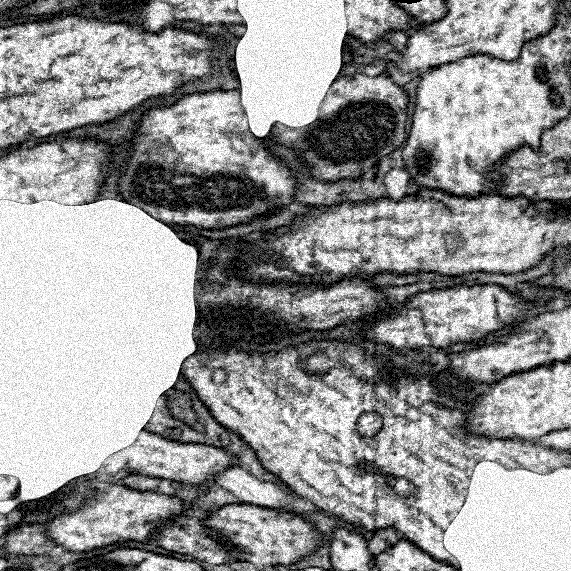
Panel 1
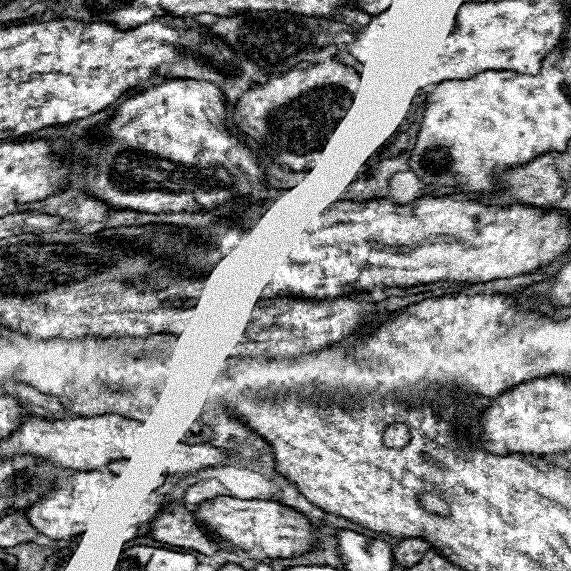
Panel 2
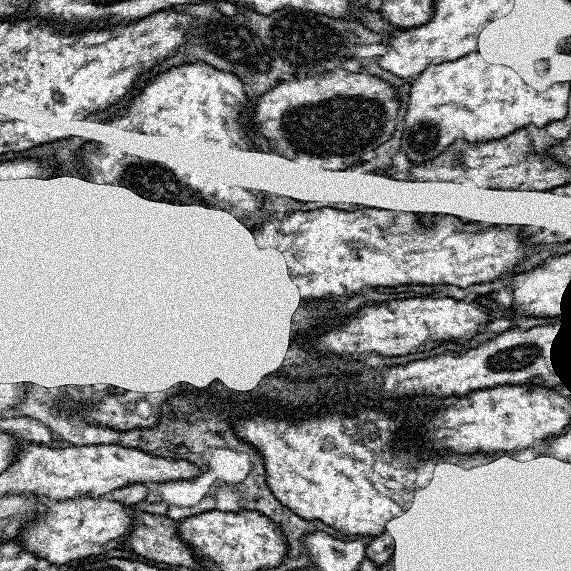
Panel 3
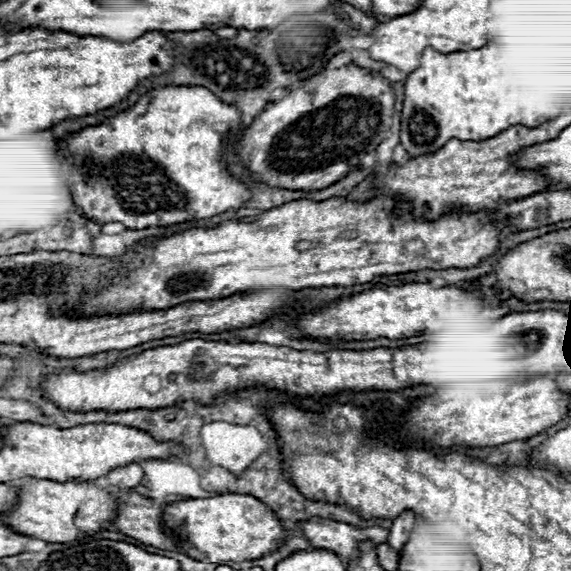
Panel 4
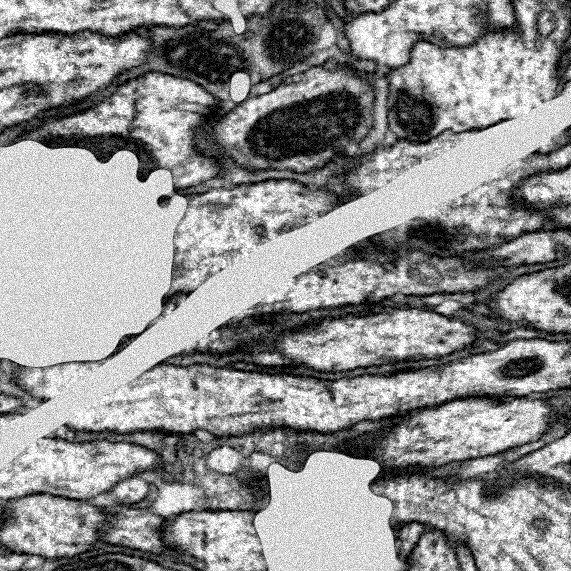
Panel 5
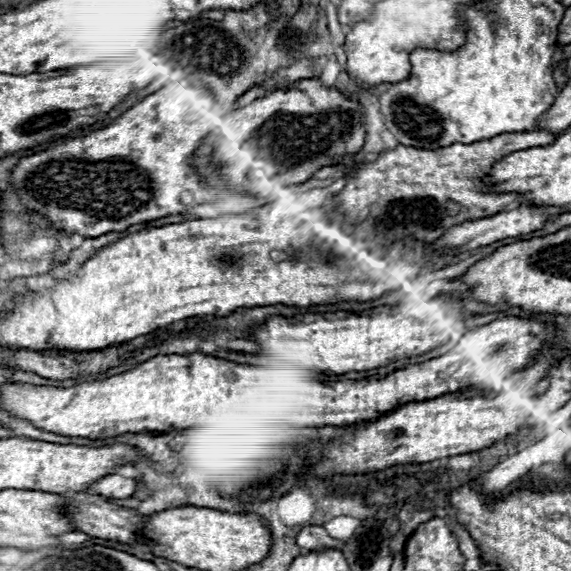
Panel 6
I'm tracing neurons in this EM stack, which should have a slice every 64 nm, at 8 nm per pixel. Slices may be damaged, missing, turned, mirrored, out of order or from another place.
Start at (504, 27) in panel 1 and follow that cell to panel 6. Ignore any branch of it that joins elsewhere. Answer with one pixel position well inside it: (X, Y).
(375, 52)

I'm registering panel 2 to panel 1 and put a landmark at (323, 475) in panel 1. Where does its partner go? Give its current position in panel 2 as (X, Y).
(340, 481)

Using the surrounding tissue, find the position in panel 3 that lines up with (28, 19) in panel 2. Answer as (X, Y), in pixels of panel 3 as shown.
(33, 10)

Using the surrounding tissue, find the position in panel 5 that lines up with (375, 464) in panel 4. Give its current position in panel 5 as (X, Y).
(380, 485)

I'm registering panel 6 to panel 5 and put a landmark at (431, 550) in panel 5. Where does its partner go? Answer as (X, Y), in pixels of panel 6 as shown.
(429, 541)

